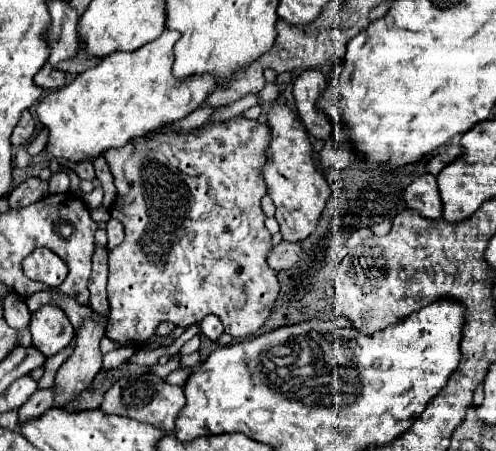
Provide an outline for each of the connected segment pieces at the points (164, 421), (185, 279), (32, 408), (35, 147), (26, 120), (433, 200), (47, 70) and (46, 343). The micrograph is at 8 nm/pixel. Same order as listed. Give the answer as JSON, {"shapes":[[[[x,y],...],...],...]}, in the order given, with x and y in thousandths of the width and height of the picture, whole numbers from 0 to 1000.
{"shapes":[[[[280,831],[280,836],[248,836],[228,849],[228,858],[212,871],[204,907],[220,920],[248,920],[288,938],[300,938],[329,956],[353,951],[353,929],[373,902],[373,871],[361,854],[341,854],[329,836],[317,831]]],[[[490,255],[401,277],[373,299],[341,282],[325,282],[300,304],[276,304],[252,326],[208,335],[240,441],[228,450],[224,477],[252,499],[252,539],[220,561],[224,694],[212,743],[244,765],[292,761],[329,712],[377,725],[421,694],[446,703],[454,738],[470,747],[506,743],[534,716],[563,659],[558,601],[538,588],[538,565],[550,552],[546,517],[534,508],[526,468],[526,437],[538,415],[518,379],[526,366],[498,366],[542,322],[542,282]]],[[[111,854],[95,858],[95,863],[79,863],[71,867],[58,889],[38,907],[38,938],[46,938],[50,929],[63,929],[63,925],[75,925],[79,916],[87,916],[91,907],[103,907],[107,902],[107,889],[111,889]]],[[[85,286],[83,293],[75,299],[75,304],[65,313],[65,317],[56,326],[58,341],[63,348],[71,348],[77,344],[93,324],[97,308],[97,288]]],[[[50,246],[50,251],[42,255],[42,264],[38,264],[34,282],[26,286],[22,317],[26,317],[30,326],[50,322],[50,317],[58,317],[58,313],[67,308],[67,299],[71,299],[71,264],[63,259],[63,251],[58,251],[58,246]]],[[[853,384],[845,388],[817,424],[817,450],[825,463],[861,477],[865,486],[881,486],[893,477],[893,450],[885,437],[877,388]]],[[[91,140],[83,157],[71,166],[71,184],[87,197],[119,197],[131,188],[131,157],[111,153],[99,140]]],[[[115,676],[79,681],[63,703],[58,734],[67,743],[67,765],[95,792],[135,769],[147,752],[147,721]]]]}

